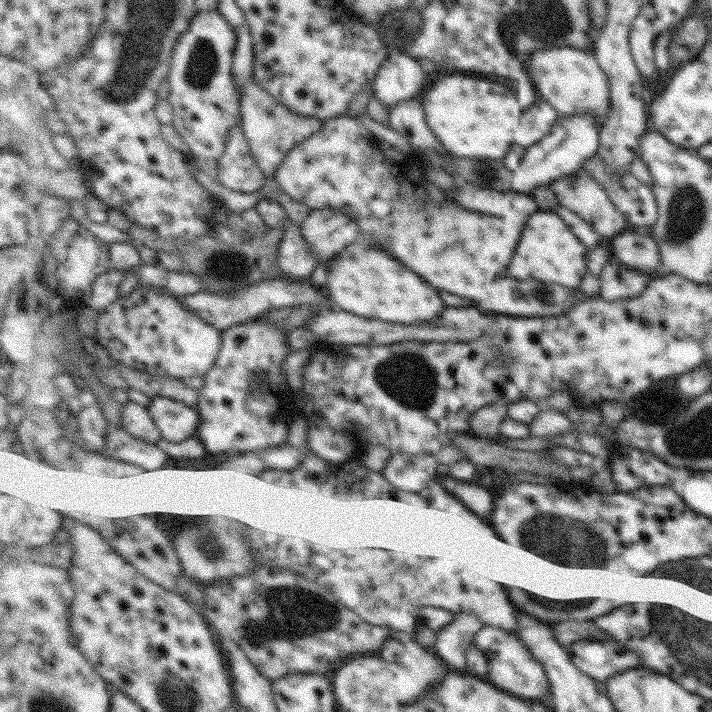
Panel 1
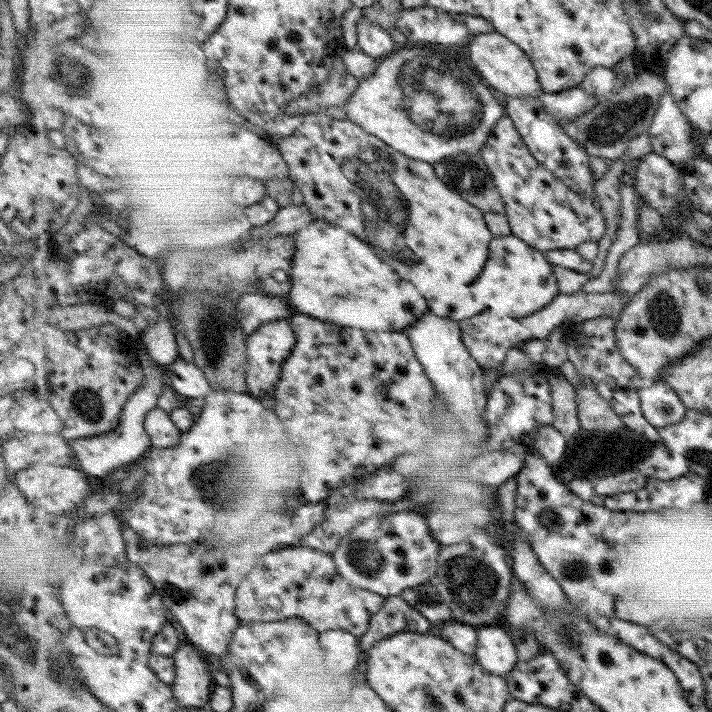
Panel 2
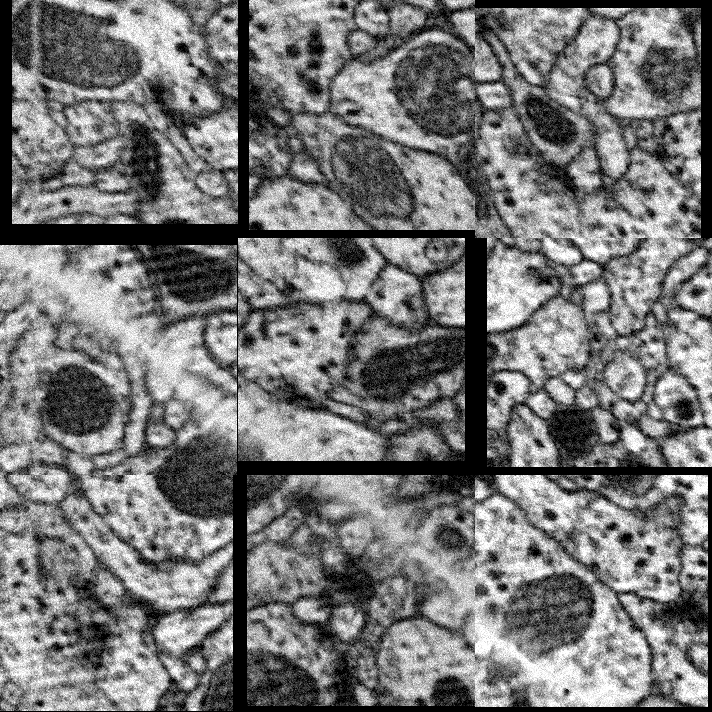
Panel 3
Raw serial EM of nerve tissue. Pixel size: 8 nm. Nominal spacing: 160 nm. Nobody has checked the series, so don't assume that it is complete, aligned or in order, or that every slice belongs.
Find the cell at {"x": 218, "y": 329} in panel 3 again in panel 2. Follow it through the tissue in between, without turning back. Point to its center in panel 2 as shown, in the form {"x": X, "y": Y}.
{"x": 270, "y": 348}

